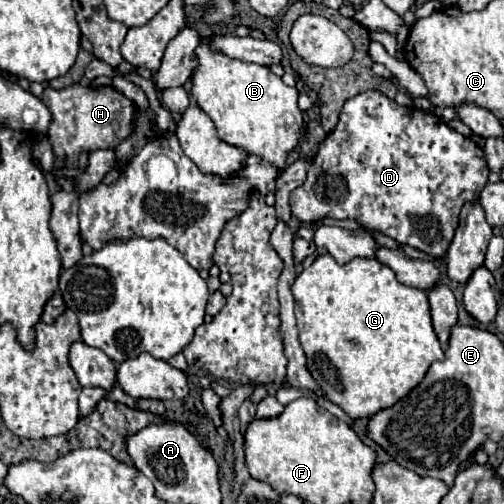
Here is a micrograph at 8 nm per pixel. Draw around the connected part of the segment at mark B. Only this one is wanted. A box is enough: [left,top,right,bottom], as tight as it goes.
[191,38,303,172]

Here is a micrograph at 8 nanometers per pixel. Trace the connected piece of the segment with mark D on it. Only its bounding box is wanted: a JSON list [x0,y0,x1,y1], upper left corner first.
[289,90,489,258]

